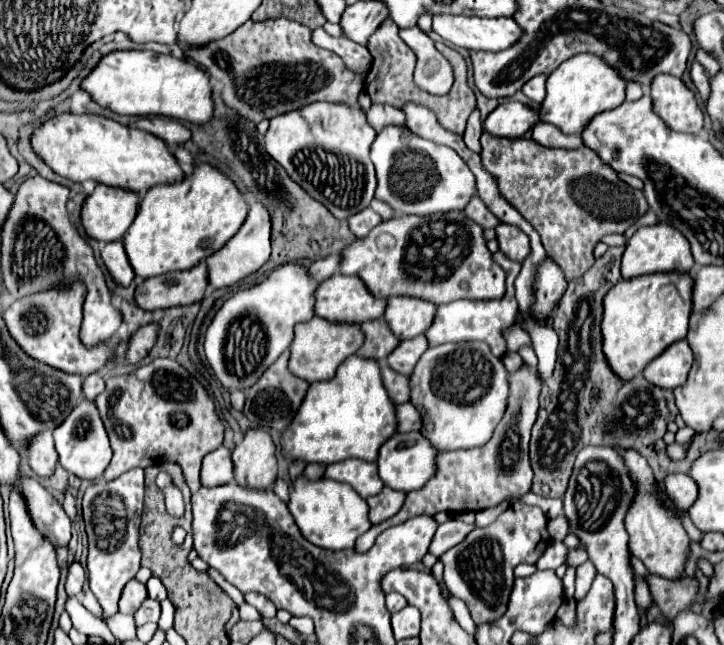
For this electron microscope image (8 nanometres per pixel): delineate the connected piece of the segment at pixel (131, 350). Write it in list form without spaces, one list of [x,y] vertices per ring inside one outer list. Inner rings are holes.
[[[144,326],[132,336],[128,350],[126,350],[126,362],[128,364],[136,364],[138,360],[142,360],[148,354],[148,350],[156,342],[156,332],[158,332],[156,326]]]

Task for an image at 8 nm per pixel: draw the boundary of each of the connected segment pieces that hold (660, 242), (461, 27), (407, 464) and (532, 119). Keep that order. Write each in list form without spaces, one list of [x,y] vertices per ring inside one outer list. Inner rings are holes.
[[[654,224],[638,228],[638,232],[628,240],[622,254],[622,278],[636,278],[654,272],[678,272],[688,274],[694,268],[694,258],[690,254],[688,240],[668,224]]]
[[[432,16],[432,28],[444,40],[468,50],[500,52],[520,40],[524,30],[514,18],[476,18],[476,16]]]
[[[408,432],[408,434],[394,434],[392,438],[388,438],[378,452],[378,476],[380,480],[390,486],[392,490],[400,490],[400,492],[412,492],[422,488],[434,474],[436,470],[436,454],[438,450],[430,446],[430,442],[420,436],[420,432]]]
[[[508,100],[500,106],[496,106],[486,120],[482,122],[482,128],[490,132],[492,136],[506,136],[506,138],[518,138],[524,136],[526,130],[530,130],[538,122],[538,112],[532,108]]]

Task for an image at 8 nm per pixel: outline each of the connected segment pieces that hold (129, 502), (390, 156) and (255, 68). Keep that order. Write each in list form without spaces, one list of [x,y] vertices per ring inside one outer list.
[[[132,468],[112,482],[96,482],[86,488],[82,510],[88,534],[88,580],[104,614],[118,612],[118,600],[126,582],[140,570],[138,526],[144,504],[144,470]]]
[[[388,126],[384,128],[370,150],[370,160],[376,166],[376,198],[386,202],[396,214],[440,214],[450,210],[464,210],[476,194],[476,180],[468,164],[448,146],[432,144],[416,134]]]
[[[288,18],[264,22],[248,20],[230,36],[206,48],[182,48],[208,70],[210,78],[220,82],[224,104],[236,108],[236,112],[252,120],[252,124],[320,100],[354,106],[364,86],[362,74],[348,72],[346,64],[340,56],[334,56],[334,52],[316,48],[316,44],[312,44],[312,30]]]

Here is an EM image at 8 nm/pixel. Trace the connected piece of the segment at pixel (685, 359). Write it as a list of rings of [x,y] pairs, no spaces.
[[[686,340],[674,342],[644,368],[644,378],[658,388],[674,390],[684,384],[692,366],[692,350]]]

